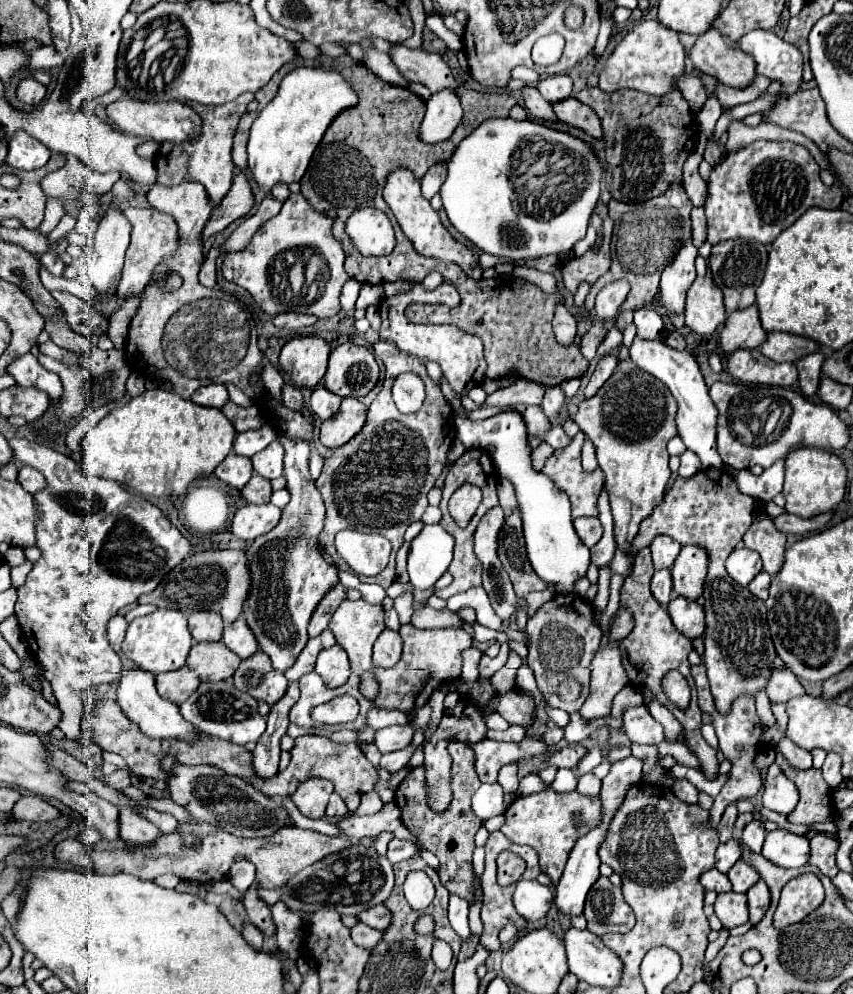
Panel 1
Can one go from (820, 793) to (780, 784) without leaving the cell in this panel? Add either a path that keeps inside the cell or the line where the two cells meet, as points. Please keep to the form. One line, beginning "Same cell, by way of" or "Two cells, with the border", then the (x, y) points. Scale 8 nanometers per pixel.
Two cells, with the border (775, 762), (782, 769), (784, 775), (793, 782), (799, 793), (798, 804), (787, 816)

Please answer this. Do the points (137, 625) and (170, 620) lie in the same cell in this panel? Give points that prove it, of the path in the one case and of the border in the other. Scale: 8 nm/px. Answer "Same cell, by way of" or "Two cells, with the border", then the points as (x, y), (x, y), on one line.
Same cell, by way of (152, 621)

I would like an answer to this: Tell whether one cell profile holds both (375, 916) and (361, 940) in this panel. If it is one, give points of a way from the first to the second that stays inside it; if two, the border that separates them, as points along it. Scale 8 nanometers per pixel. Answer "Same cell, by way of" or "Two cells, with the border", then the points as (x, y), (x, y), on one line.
Two cells, with the border (359, 922), (362, 922), (363, 924), (369, 925), (371, 928), (383, 932)

